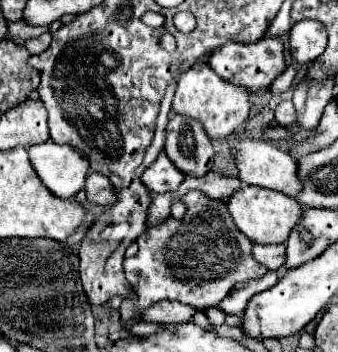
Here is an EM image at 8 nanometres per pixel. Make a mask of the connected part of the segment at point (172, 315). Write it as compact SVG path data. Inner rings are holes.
M161 300L145 312L141 312L141 322L157 322L157 324L171 324L171 322L191 322L197 308L189 304L179 304L175 300Z

